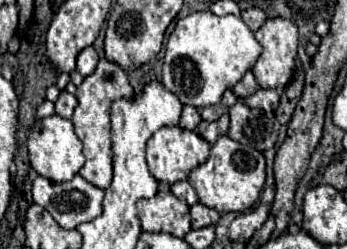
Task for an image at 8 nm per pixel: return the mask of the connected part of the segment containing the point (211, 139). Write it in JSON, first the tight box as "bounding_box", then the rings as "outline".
{"bounding_box":[197,118,227,144],"outline":[[[221,118],[221,120],[217,120],[217,122],[201,122],[199,126],[197,126],[197,132],[199,132],[199,136],[201,138],[205,138],[209,144],[215,144],[215,140],[221,136],[221,134],[225,134],[225,124],[227,120],[225,118]]]}

